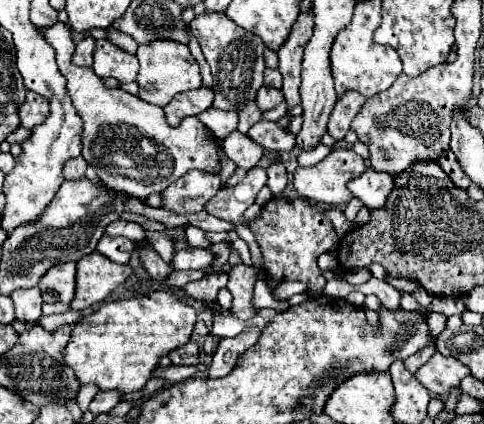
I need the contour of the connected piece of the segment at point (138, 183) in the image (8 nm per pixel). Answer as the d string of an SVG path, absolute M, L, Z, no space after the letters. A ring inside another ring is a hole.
M57 22L37 30L55 48L57 66L67 80L69 98L83 120L83 158L97 170L107 188L145 198L149 194L163 192L187 170L197 168L205 172L219 172L217 144L207 136L205 126L195 116L183 118L175 128L169 126L161 106L149 104L121 88L105 88L103 80L93 72L93 68L73 64L71 56L75 42L67 24Z

